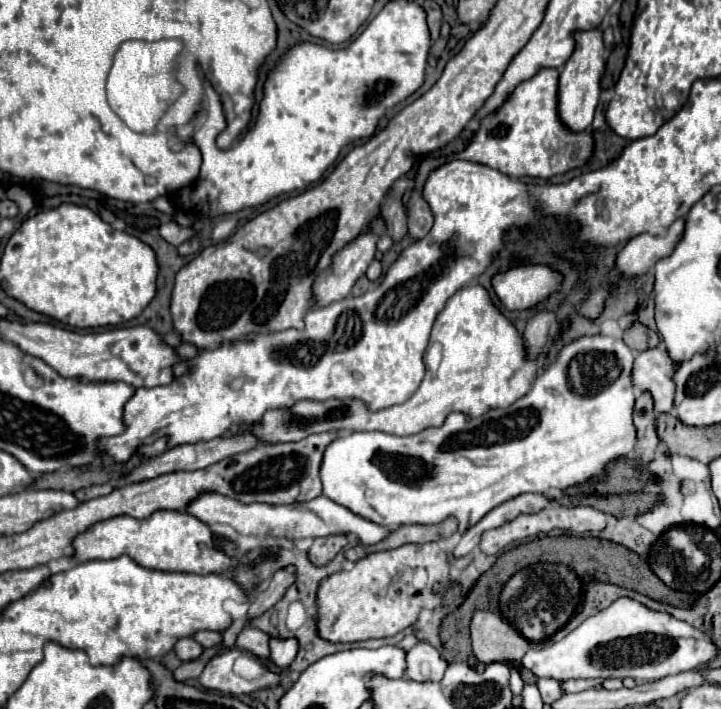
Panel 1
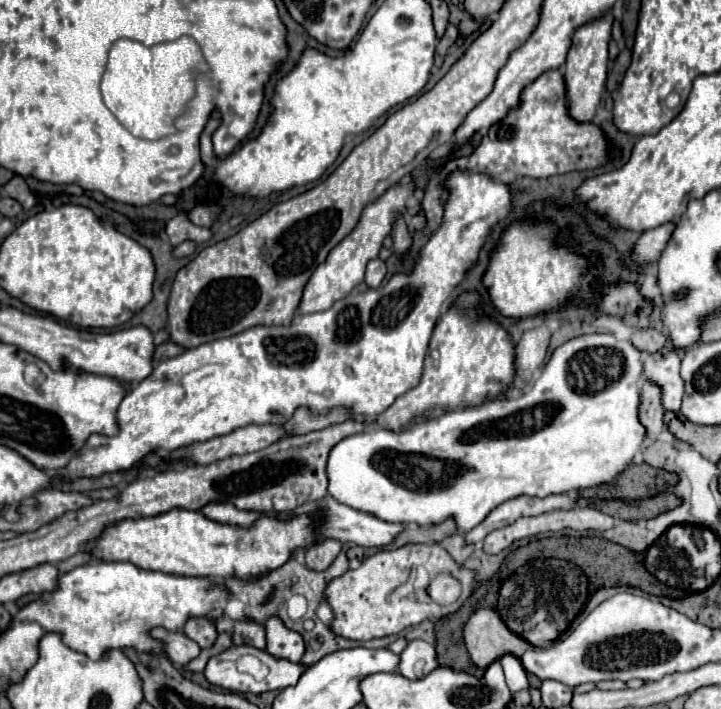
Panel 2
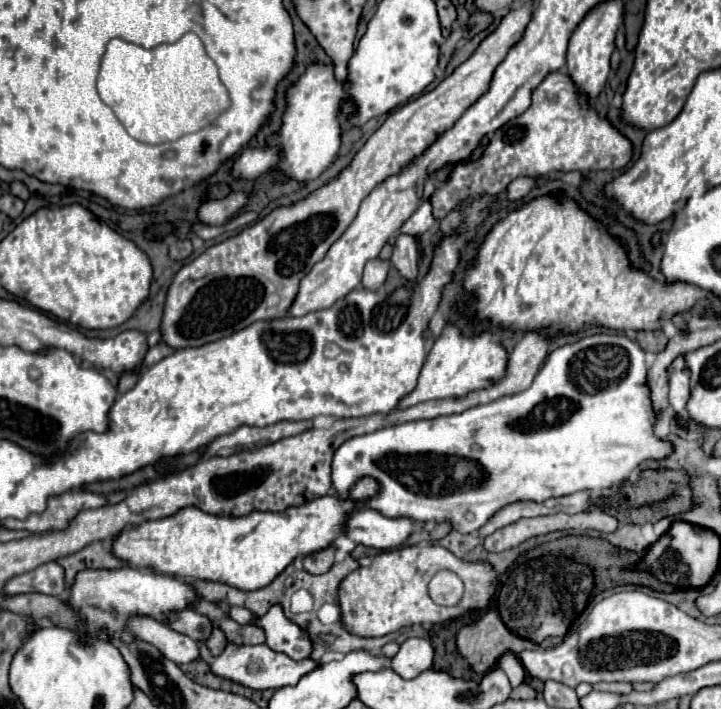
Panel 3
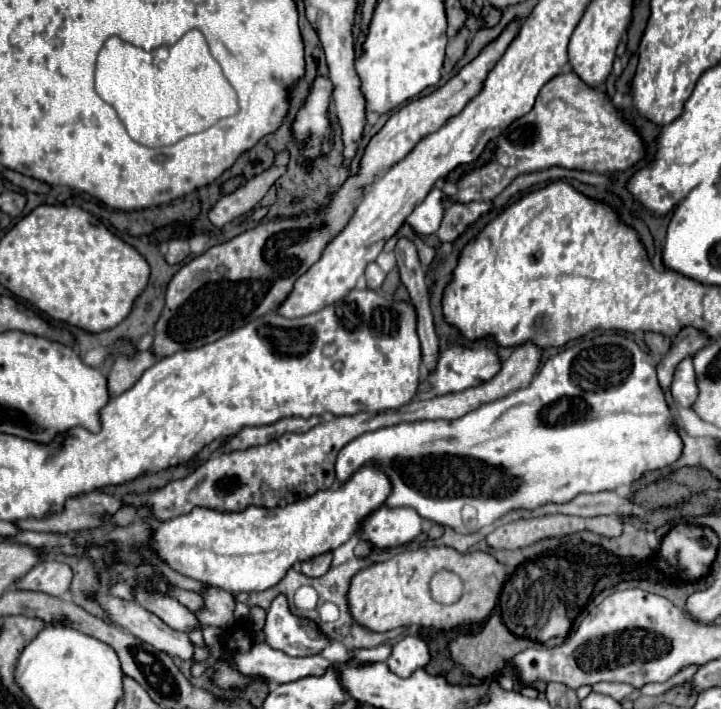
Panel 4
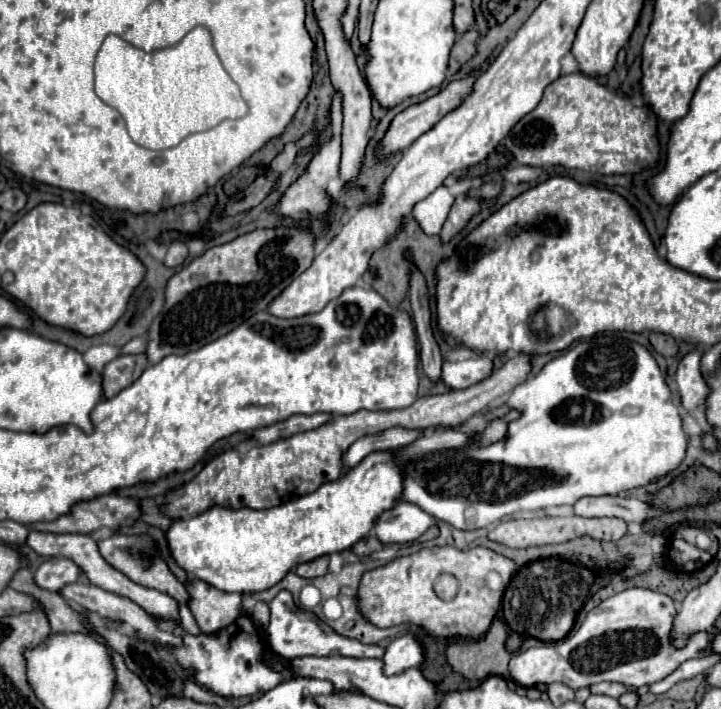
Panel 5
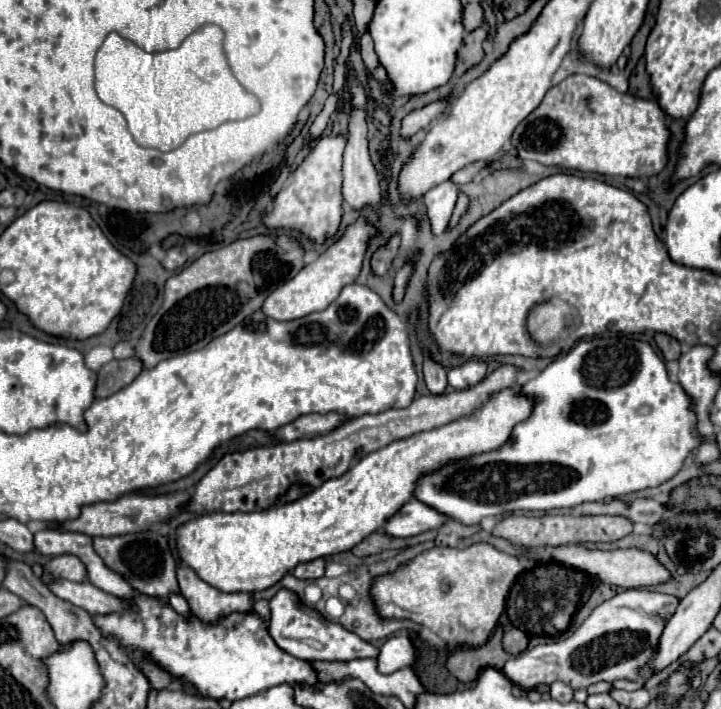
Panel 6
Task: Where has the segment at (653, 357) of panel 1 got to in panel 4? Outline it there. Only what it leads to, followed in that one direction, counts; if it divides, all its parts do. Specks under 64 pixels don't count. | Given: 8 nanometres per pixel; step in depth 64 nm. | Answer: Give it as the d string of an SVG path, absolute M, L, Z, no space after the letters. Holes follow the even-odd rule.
M684 358L674 372L674 380L670 386L670 394L674 396L676 404L680 408L690 408L696 400L696 384L694 384L694 368L692 368L692 360Z

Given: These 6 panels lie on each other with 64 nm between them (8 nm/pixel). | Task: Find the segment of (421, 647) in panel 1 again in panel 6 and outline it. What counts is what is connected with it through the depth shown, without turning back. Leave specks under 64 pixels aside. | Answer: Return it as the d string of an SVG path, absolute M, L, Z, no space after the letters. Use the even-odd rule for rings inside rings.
M398 634L386 640L386 644L380 648L378 656L378 672L380 674L392 674L404 666L412 666L416 660L416 650L408 638L408 634Z

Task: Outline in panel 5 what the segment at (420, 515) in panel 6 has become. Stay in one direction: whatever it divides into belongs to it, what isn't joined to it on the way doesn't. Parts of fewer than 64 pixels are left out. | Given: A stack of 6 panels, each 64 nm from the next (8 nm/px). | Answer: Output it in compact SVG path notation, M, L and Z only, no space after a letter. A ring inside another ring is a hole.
M394 504L390 510L382 512L380 518L374 522L374 534L384 544L406 544L406 542L414 542L432 524L436 524L436 522L424 522L424 516L428 516L428 514L422 512L420 508L416 508L416 504Z

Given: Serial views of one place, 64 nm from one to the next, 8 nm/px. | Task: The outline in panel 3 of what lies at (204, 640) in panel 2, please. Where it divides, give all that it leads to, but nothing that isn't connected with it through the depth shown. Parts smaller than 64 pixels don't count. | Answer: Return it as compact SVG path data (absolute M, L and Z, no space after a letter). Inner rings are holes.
M194 610L180 612L180 616L176 616L176 620L172 620L170 626L176 632L186 634L186 636L190 636L196 642L206 642L210 632L212 632L212 622L206 616L194 612Z

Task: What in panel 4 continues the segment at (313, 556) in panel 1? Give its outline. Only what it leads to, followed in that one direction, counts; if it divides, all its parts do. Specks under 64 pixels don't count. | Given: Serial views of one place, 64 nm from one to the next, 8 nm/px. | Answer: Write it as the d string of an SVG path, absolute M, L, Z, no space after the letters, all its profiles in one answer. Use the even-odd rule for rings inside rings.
M326 552L326 554L320 554L320 556L314 556L306 562L302 562L302 572L306 576L322 576L330 570L330 564L332 564L332 554Z

